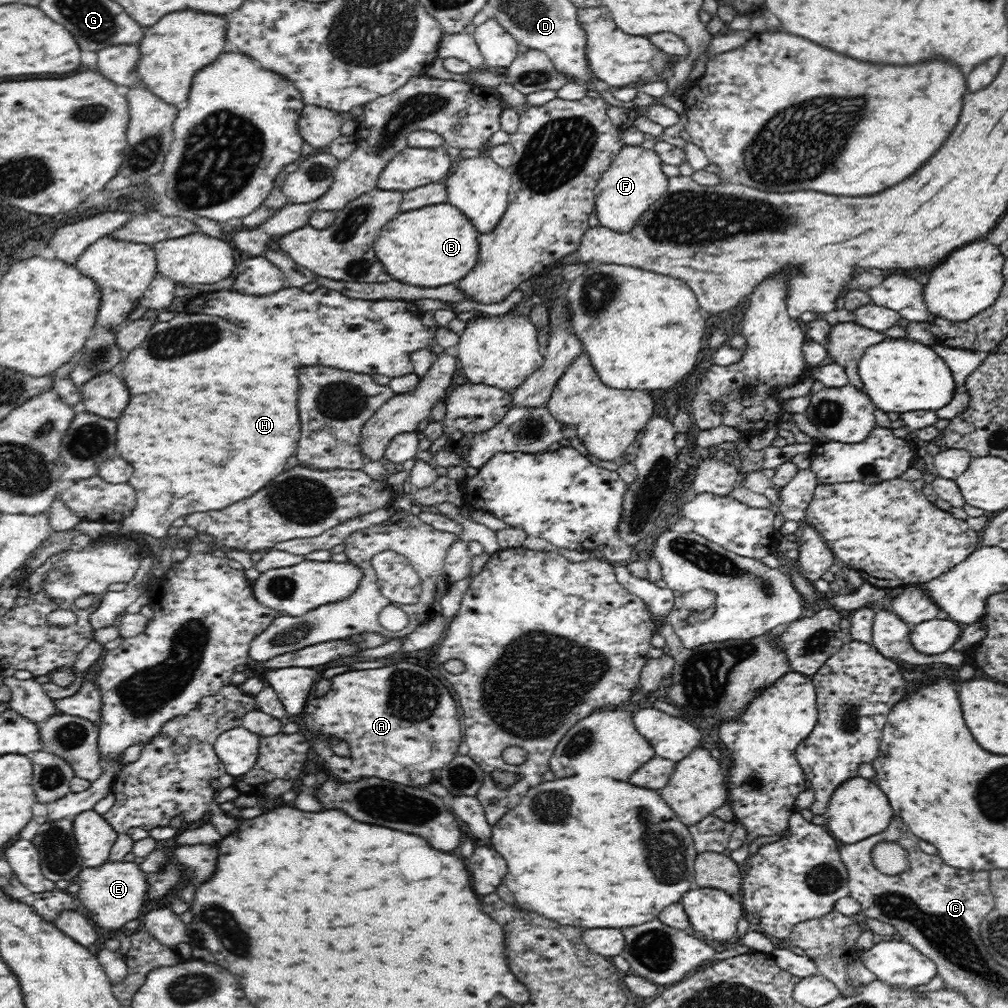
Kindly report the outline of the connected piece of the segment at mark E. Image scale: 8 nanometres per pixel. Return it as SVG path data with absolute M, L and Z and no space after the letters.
M137 860L107 862L100 868L85 867L76 878L80 889L74 895L90 914L93 924L107 931L119 931L126 922L140 918L144 896L148 892L146 873L137 866Z

